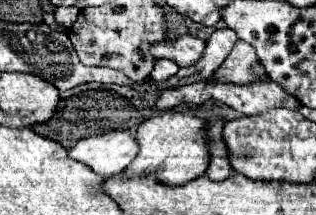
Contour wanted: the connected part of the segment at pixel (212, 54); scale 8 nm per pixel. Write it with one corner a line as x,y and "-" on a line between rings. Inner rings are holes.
230,28
214,30
212,36
206,42
206,50
204,50
200,62
190,66
190,68
180,68
176,72
176,76
172,76
168,82
162,82
160,86
178,88
178,86
186,86
186,84
206,80
224,62
224,58
230,54
230,50
236,44
236,40
238,40
238,36

